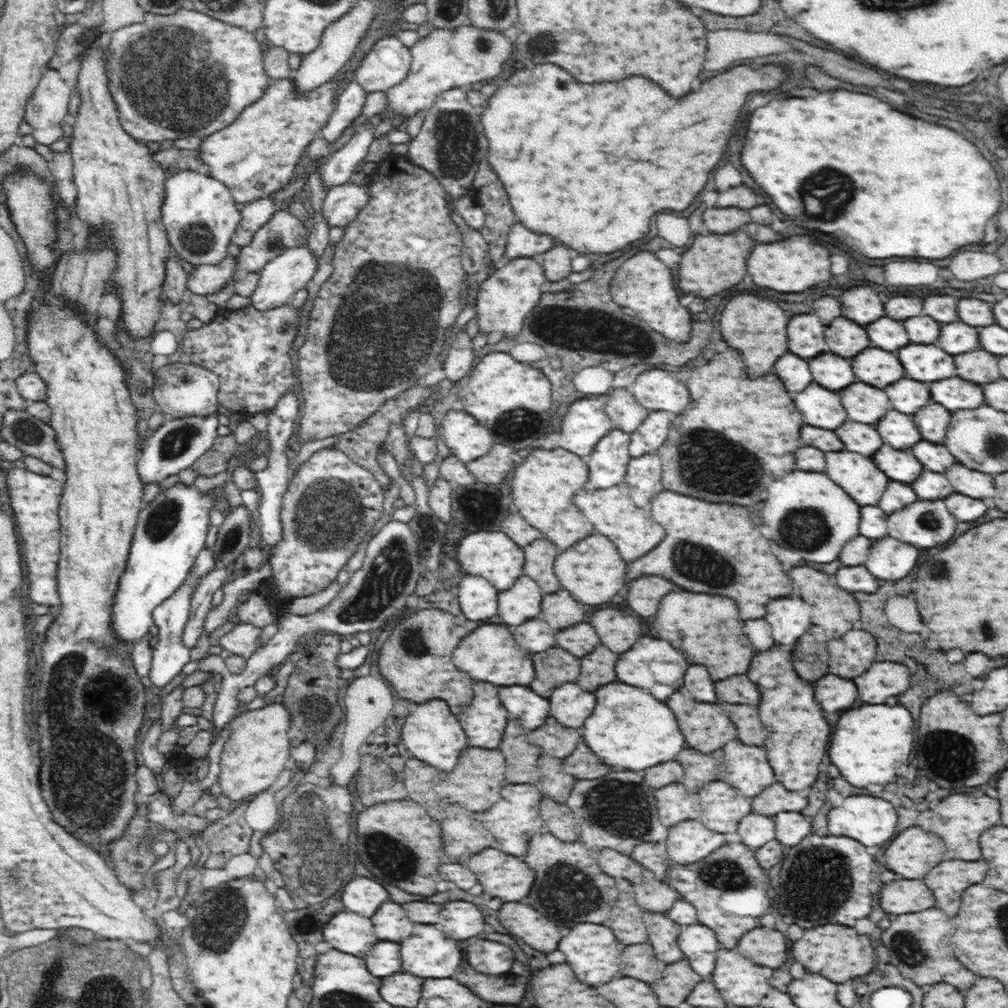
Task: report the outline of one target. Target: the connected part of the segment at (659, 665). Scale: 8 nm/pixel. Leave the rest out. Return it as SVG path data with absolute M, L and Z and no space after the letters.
M638 638L638 642L626 654L622 654L618 658L616 668L618 668L618 670L615 670L617 680L620 680L620 682L630 686L638 686L638 688L646 688L658 700L666 700L668 694L672 694L672 682L682 680L682 674L686 672L688 662L676 648L672 648L664 640Z

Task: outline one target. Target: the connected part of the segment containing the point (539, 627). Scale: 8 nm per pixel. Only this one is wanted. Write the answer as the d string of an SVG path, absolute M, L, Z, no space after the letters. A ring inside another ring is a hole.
M530 618L518 626L508 626L514 634L516 642L528 652L544 652L548 648L557 646L554 636L555 630L542 618Z

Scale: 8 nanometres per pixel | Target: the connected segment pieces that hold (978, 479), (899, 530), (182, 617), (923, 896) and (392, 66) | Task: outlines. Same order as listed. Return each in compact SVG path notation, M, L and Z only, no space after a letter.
M954 464L954 470L946 470L946 478L954 486L956 492L970 496L970 498L992 498L996 494L996 488L992 484L992 478L974 470L968 470L966 466Z
M942 500L912 502L889 515L890 537L912 546L942 546L954 538L956 520Z
M204 546L201 553L198 554L196 562L193 564L193 569L190 570L190 574L182 582L181 588L170 599L162 602L162 605L158 607L158 614L153 614L154 624L158 626L159 631L156 634L158 642L153 649L149 678L152 686L156 686L158 690L164 688L164 686L168 686L180 674L182 667L190 662L190 650L184 646L181 639L190 611L190 598L192 598L192 594L196 590L195 586L199 583L199 578L214 567L213 549Z
M894 880L880 892L880 906L890 914L918 913L935 906L936 900L928 886L920 880Z
M392 32L379 35L376 46L355 70L354 81L366 92L385 92L406 78L411 67L411 50Z

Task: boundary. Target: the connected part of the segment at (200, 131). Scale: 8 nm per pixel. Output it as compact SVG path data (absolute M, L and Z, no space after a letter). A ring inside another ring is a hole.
M178 10L175 14L168 16L160 16L160 14L146 14L145 22L142 24L132 24L120 30L111 32L111 48L106 51L106 73L108 73L108 86L114 103L116 103L119 118L121 118L121 126L134 139L138 141L148 140L151 142L164 141L167 144L179 138L186 138L190 135L204 139L216 131L228 127L247 106L254 104L266 90L272 79L266 74L263 67L263 56L265 55L266 46L258 43L254 37L254 33L245 32L238 27L226 25L224 22L216 21L214 18L206 17L196 10ZM186 34L200 34L202 40L186 40Z

